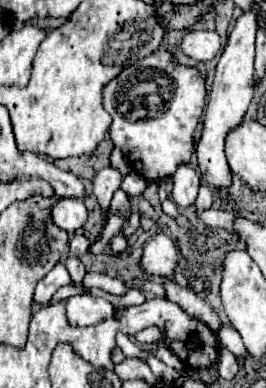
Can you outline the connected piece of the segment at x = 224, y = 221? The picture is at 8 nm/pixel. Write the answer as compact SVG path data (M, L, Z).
M210 208L206 214L200 214L200 220L208 226L218 226L218 228L224 228L226 232L230 232L230 234L236 234L234 232L234 212Z

